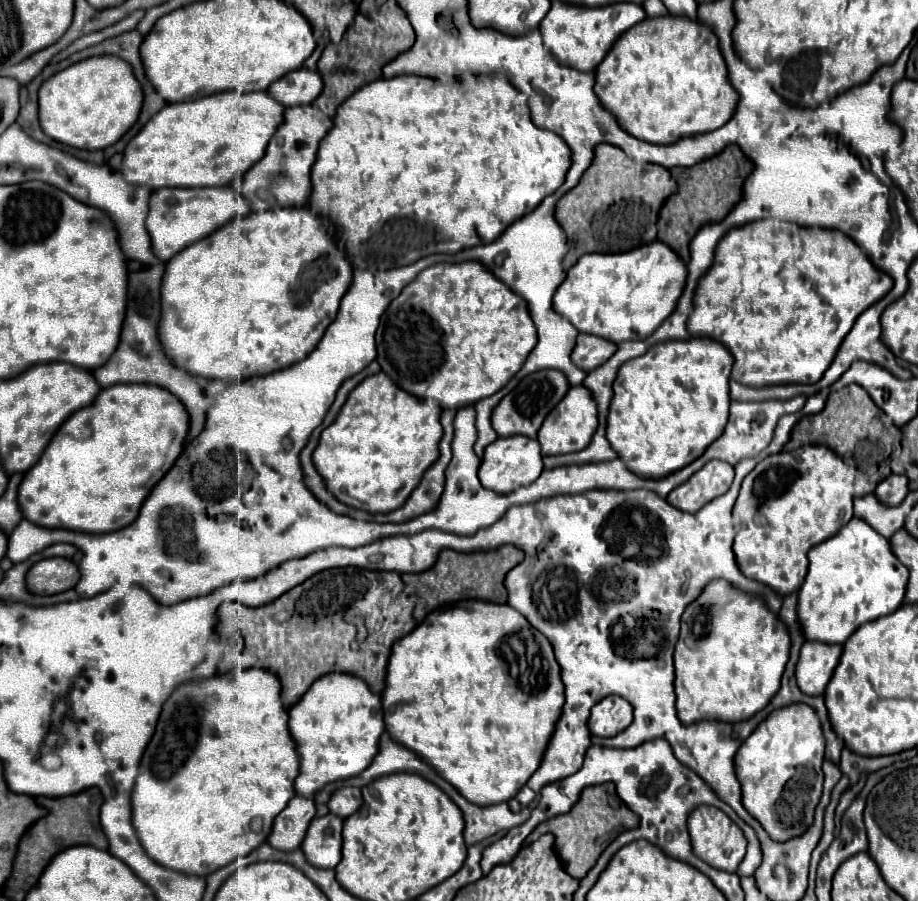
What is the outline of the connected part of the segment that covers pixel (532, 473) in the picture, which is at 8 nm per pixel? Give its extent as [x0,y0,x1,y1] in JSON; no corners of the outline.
[478,436,542,494]

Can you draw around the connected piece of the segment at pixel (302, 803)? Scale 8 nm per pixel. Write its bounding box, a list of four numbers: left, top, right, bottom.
[268,794,316,850]

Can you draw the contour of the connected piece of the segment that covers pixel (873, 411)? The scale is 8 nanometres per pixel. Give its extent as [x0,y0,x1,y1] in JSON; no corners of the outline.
[784,386,898,496]

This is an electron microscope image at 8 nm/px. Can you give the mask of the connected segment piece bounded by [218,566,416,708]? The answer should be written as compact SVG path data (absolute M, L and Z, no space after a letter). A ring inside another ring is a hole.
M356 566L322 570L322 572L314 574L312 578L308 578L306 582L292 588L290 592L282 594L274 602L264 604L264 606L258 606L258 608L250 608L244 604L240 604L238 608L236 606L238 606L236 602L224 602L220 606L218 632L224 634L226 638L230 638L232 624L236 624L238 630L244 634L246 646L244 646L244 650L230 646L228 652L224 654L222 662L218 664L218 672L230 672L232 668L268 668L268 670L272 670L274 674L278 674L278 678L282 680L282 686L284 686L284 690L282 690L284 708L290 708L292 704L296 704L300 700L300 696L312 686L314 680L318 680L320 676L330 674L330 672L356 674L368 682L372 692L380 694L384 690L386 666L388 666L388 658L392 652L392 644L416 628L416 620L414 620L416 596L406 592L400 574L382 572L382 570L364 570L364 568L356 568ZM356 618L360 618L364 622L364 626L368 628L366 660L364 660L364 648L352 650L352 646L350 646L352 640L356 640L356 632L358 632Z

